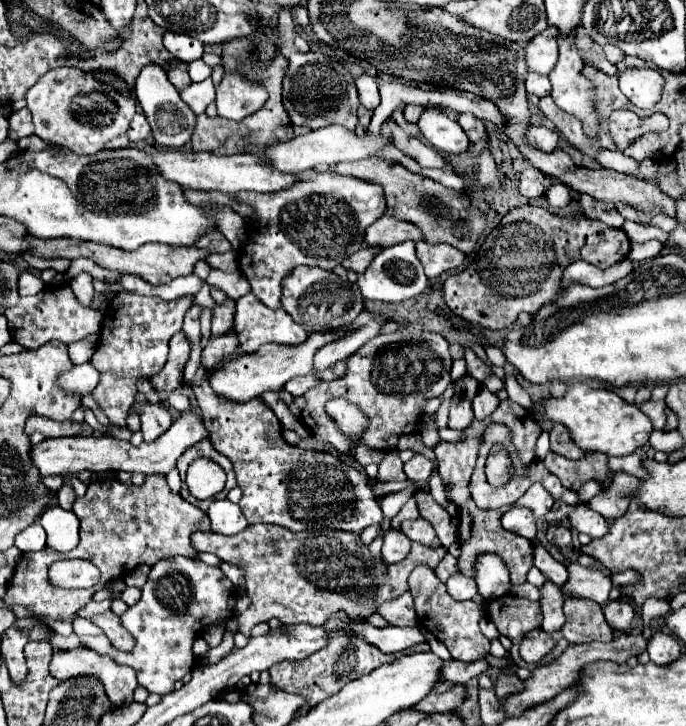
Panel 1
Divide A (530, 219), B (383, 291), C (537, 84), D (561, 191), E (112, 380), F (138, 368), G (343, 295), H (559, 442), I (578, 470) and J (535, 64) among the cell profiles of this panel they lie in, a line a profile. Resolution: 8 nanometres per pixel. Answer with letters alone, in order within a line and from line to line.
A
B
C
D
E F
G
H
I
J

